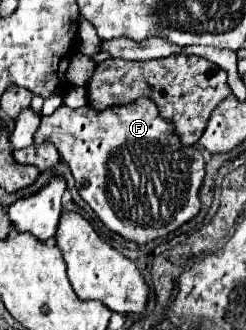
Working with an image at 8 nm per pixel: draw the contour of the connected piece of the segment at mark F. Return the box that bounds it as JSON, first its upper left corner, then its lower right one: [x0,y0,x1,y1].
[33,97,207,245]

